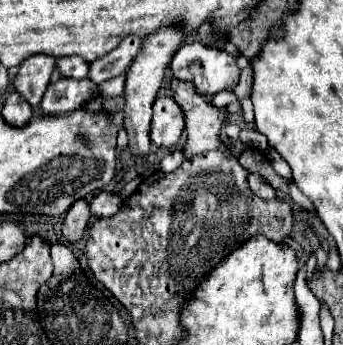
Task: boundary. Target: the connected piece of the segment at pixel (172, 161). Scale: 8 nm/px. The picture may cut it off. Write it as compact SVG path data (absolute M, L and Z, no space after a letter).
M172 151L172 153L168 153L162 161L160 161L160 171L174 171L176 167L180 167L182 165L182 161L184 161L184 153L182 151Z

